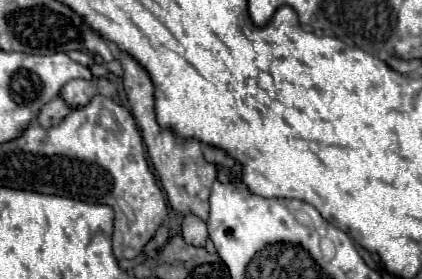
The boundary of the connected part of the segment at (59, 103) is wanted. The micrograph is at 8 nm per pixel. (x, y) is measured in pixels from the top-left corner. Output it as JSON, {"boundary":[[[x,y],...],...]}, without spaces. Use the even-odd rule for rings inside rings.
{"boundary":[[[56,97],[48,105],[44,105],[44,109],[40,109],[36,123],[44,127],[52,127],[52,125],[58,125],[68,113],[70,113],[70,107],[60,97]]]}

